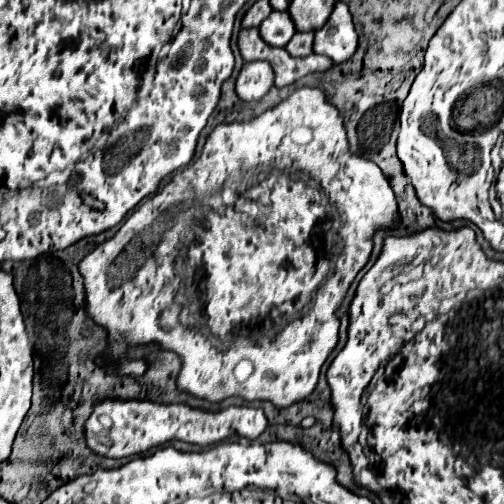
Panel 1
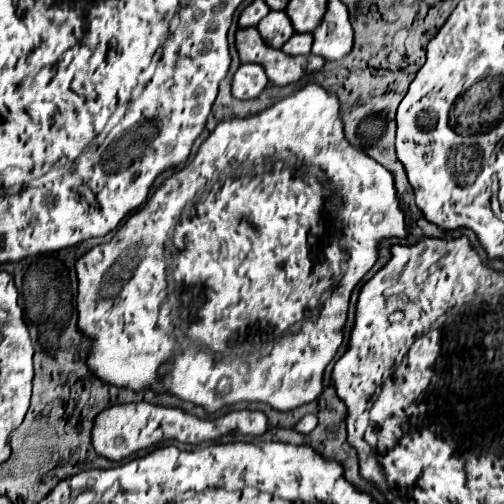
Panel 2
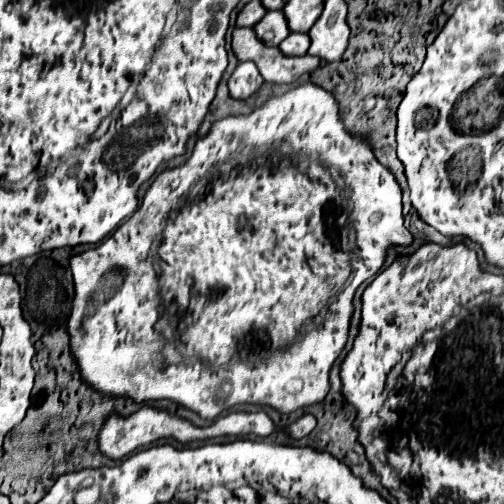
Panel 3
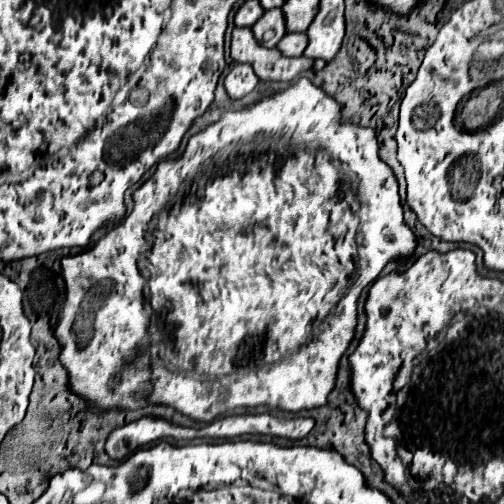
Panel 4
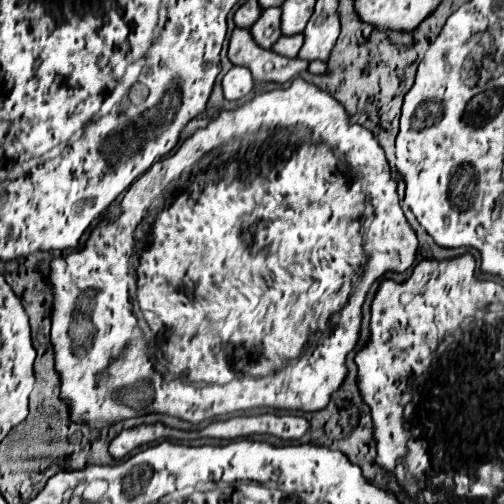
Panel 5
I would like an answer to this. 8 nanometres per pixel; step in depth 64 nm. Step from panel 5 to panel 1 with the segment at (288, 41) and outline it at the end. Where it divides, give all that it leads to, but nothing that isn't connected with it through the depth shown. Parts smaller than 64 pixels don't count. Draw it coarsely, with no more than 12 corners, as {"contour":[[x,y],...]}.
{"contour":[[296,32],[286,44],[292,52],[314,52],[314,32]]}

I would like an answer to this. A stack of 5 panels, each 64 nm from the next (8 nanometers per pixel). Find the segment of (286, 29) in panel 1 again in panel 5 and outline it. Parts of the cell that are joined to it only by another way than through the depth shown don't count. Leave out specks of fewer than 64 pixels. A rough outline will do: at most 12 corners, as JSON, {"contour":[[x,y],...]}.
{"contour":[[268,8],[252,26],[258,46],[272,48],[282,36],[280,8]]}

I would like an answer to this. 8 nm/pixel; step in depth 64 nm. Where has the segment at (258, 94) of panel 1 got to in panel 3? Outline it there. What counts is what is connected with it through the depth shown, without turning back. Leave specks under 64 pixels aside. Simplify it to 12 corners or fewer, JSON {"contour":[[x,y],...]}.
{"contour":[[242,62],[228,80],[232,98],[250,98],[264,84],[256,64]]}

